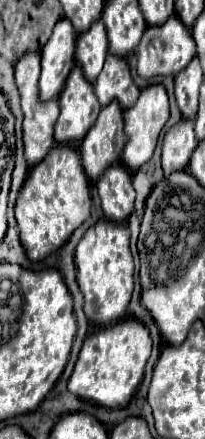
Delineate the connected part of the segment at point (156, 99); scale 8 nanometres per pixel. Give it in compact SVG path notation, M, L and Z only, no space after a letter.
M151 85L147 89L143 89L139 99L137 99L137 103L123 111L123 119L125 119L127 143L125 143L121 159L123 159L125 167L135 171L135 169L139 169L143 163L147 163L153 157L159 133L161 133L161 129L165 127L165 123L169 119L169 97L167 97L165 87L163 85Z

